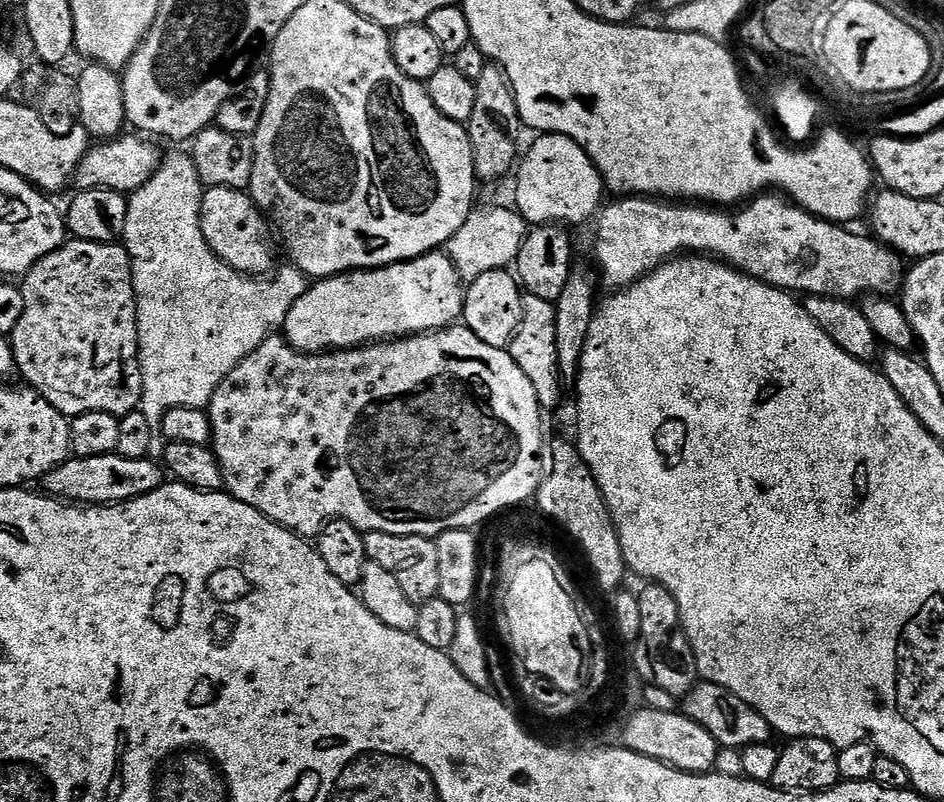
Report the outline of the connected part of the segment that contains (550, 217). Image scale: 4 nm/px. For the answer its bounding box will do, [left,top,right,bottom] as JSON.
[514,134,606,226]

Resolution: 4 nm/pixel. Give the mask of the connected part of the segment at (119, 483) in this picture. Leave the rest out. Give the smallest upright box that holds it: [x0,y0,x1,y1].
[42,455,166,506]

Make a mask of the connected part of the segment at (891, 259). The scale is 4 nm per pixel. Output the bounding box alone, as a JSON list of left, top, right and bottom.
[596,194,906,302]

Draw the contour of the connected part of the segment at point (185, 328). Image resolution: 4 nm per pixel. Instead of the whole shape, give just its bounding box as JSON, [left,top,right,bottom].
[122,151,310,429]

